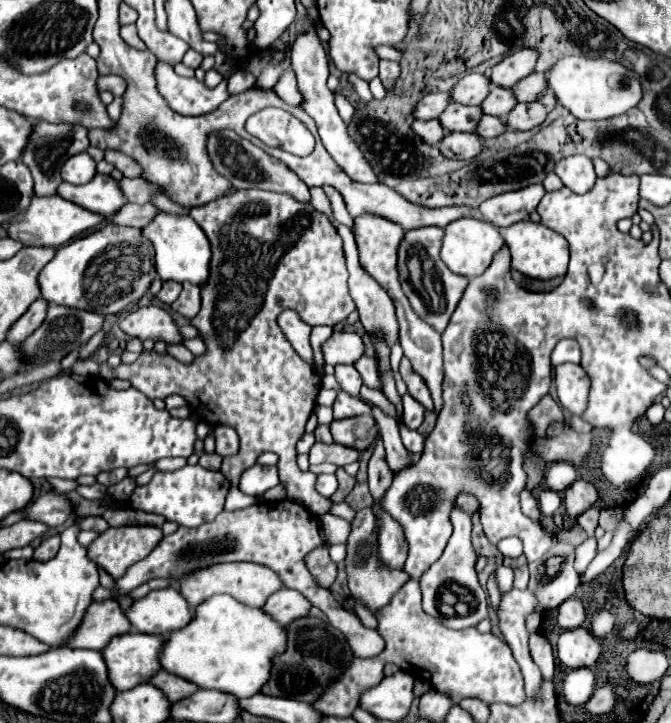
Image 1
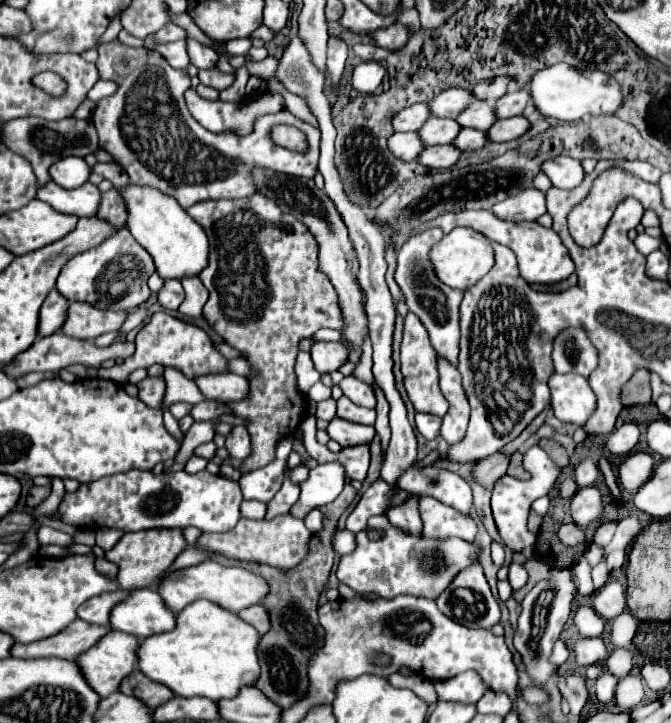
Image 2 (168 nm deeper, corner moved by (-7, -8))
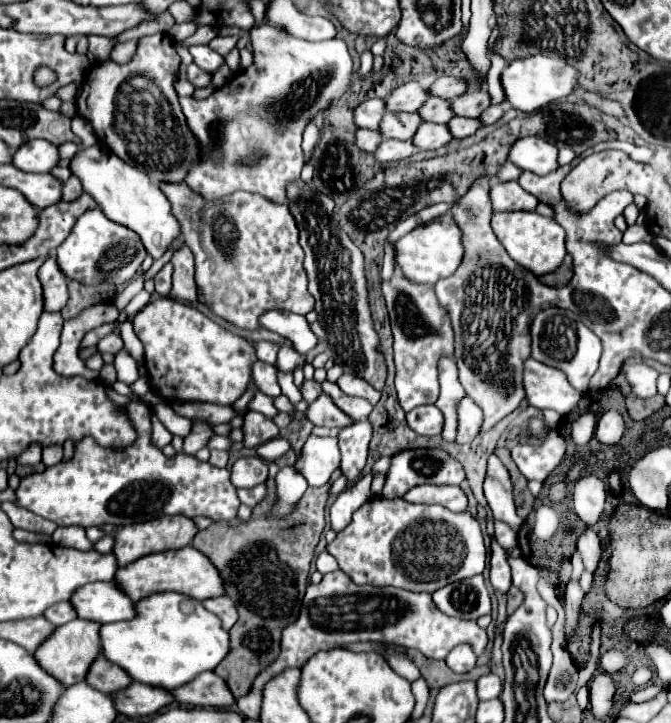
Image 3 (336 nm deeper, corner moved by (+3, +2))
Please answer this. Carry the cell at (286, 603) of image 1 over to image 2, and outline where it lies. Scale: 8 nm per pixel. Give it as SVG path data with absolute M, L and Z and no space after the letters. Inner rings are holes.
M251 605L247 609L243 609L241 613L237 613L239 619L243 619L245 623L251 623L259 633L269 631L269 617L267 611L261 605Z

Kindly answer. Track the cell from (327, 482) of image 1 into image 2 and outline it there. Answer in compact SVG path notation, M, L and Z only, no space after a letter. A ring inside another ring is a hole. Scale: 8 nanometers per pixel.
M323 463L315 469L309 469L307 481L299 483L301 497L291 507L291 515L303 519L311 509L331 503L345 485L345 469L339 463Z

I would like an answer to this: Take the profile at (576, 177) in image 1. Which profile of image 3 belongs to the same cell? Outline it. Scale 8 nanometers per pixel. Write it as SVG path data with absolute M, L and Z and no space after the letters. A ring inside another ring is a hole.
M523 137L511 147L509 161L513 161L523 171L531 171L535 175L547 175L559 167L557 155L559 155L559 149L547 143L545 139Z

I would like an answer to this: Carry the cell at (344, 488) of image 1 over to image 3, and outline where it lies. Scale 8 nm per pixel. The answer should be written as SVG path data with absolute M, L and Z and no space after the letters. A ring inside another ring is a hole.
M269 477L265 485L267 497L253 509L247 523L241 523L235 529L227 527L225 521L213 523L211 527L199 531L191 543L221 571L225 595L237 601L239 621L229 631L233 649L215 669L215 673L233 689L235 697L247 695L255 677L279 657L281 633L299 617L309 567L325 527L325 503L331 491L331 483L319 489L309 487L297 503L297 509L287 519L267 519L265 513L275 501L275 479Z

